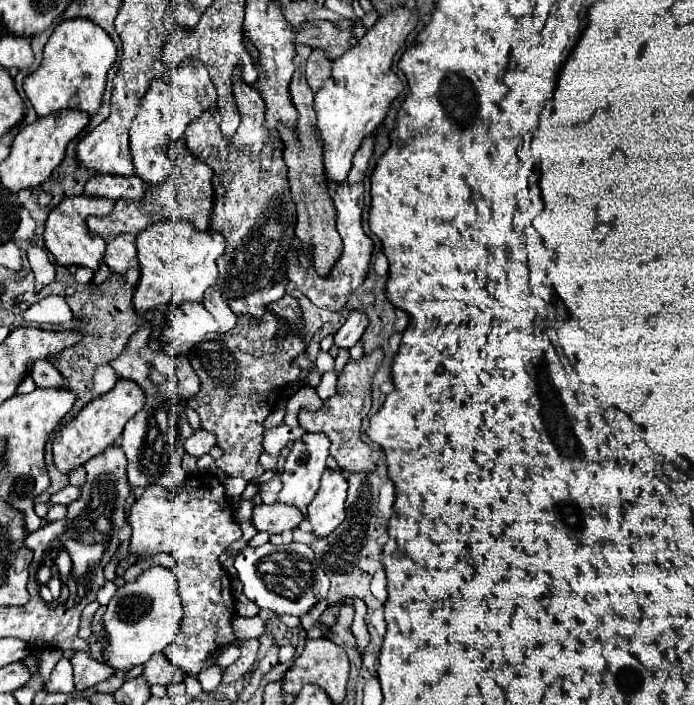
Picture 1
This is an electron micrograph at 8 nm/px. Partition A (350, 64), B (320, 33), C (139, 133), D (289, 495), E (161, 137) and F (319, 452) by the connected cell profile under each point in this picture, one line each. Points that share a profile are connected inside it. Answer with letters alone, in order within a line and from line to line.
A
B
C E
D F

